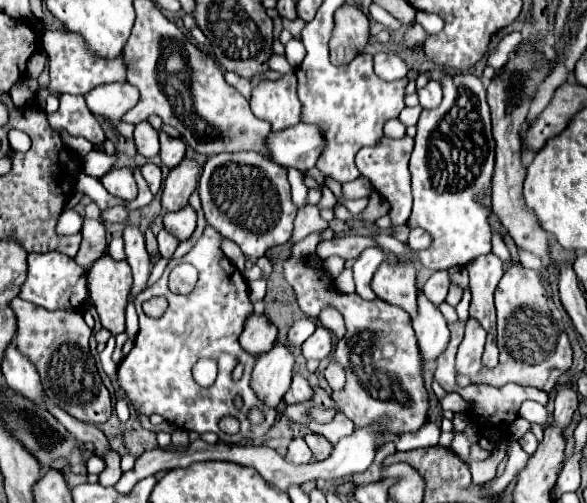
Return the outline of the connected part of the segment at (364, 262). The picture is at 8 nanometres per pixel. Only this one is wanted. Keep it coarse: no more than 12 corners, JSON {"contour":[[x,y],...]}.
{"contour":[[367,248],[353,264],[357,294],[375,300],[371,278],[385,260],[379,248]]}

